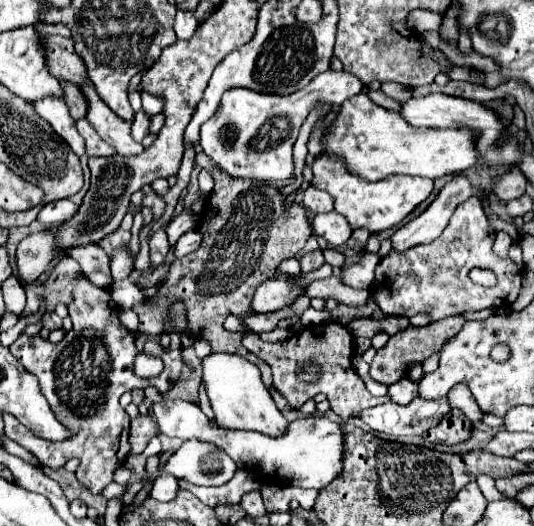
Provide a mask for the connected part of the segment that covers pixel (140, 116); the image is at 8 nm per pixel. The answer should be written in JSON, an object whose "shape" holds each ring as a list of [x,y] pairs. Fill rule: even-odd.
{"shape":[[[139,109],[135,113],[135,121],[133,121],[133,137],[141,143],[145,135],[149,135],[149,125],[151,125],[151,117],[145,113],[145,109]]]}

